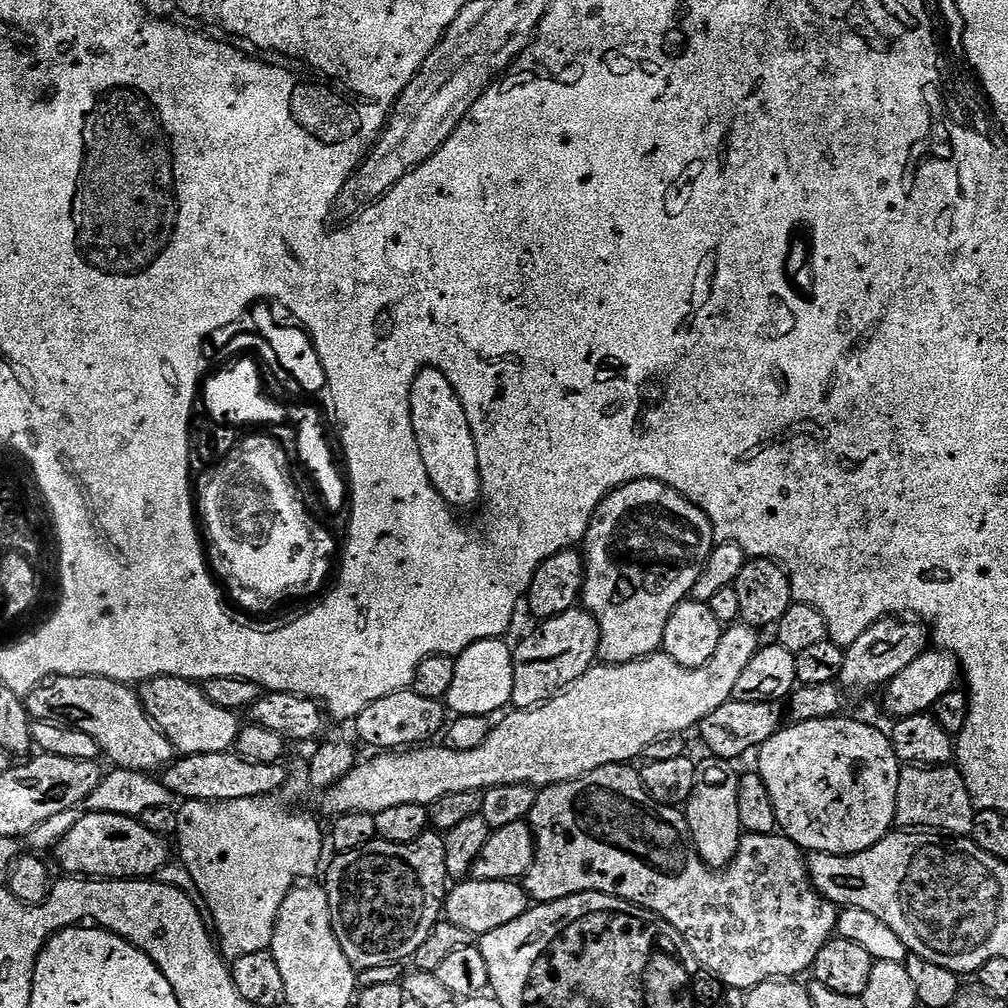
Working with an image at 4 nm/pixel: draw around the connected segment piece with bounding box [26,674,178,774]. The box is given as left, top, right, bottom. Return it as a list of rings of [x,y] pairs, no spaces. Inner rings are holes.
[[[95,674],[87,676],[54,676],[44,681],[26,698],[26,707],[33,720],[55,720],[67,722],[69,725],[80,728],[94,742],[98,742],[101,753],[113,760],[116,768],[125,768],[131,772],[159,773],[177,759],[178,753],[171,742],[158,730],[155,722],[146,714],[140,701],[139,691],[135,687],[123,684],[110,678],[102,678]]]

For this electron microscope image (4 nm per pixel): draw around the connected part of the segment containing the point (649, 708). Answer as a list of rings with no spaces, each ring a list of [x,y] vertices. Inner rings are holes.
[[[737,622],[725,631],[723,638],[720,640],[718,650],[714,654],[714,658],[710,658],[710,662],[701,668],[687,668],[686,666],[678,666],[678,662],[674,662],[674,658],[663,654],[653,654],[644,657],[643,660],[635,660],[634,662],[626,662],[625,664],[604,664],[603,666],[593,666],[586,674],[582,674],[582,678],[578,678],[567,690],[558,696],[552,697],[546,703],[541,704],[538,708],[530,708],[527,710],[512,710],[507,713],[501,724],[497,723],[493,727],[490,738],[482,746],[478,746],[478,750],[462,750],[456,752],[447,746],[441,748],[432,748],[436,746],[424,746],[419,750],[392,750],[387,754],[376,754],[373,760],[357,763],[354,770],[350,770],[350,774],[346,774],[346,778],[342,778],[332,788],[327,789],[323,793],[324,808],[331,814],[339,814],[341,812],[371,812],[373,814],[382,810],[390,810],[390,806],[410,806],[411,804],[423,804],[425,806],[433,804],[438,798],[449,796],[450,794],[458,794],[459,792],[480,792],[494,786],[506,786],[507,784],[530,784],[537,789],[546,788],[550,784],[561,784],[562,782],[570,782],[576,780],[580,776],[590,774],[594,770],[598,770],[607,764],[622,764],[625,762],[635,761],[635,756],[639,757],[645,752],[648,746],[656,743],[665,737],[677,734],[687,733],[687,728],[695,729],[701,720],[711,714],[714,710],[718,710],[718,706],[727,704],[732,699],[732,691],[734,685],[738,683],[738,678],[742,675],[742,670],[746,670],[746,666],[750,666],[750,658],[754,658],[754,654],[762,647],[761,633],[755,628],[749,628],[743,622]]]

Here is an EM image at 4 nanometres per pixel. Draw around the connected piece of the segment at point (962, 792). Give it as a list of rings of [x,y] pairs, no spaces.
[[[904,766],[898,778],[896,824],[904,830],[931,830],[952,838],[972,835],[977,807],[966,790],[966,782],[955,766]]]

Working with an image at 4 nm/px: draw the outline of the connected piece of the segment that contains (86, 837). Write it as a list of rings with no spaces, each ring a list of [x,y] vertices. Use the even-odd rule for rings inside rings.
[[[84,812],[74,826],[56,843],[54,857],[60,863],[61,873],[72,878],[98,880],[146,880],[155,877],[170,863],[169,841],[146,830],[139,818],[110,814],[109,812]]]

